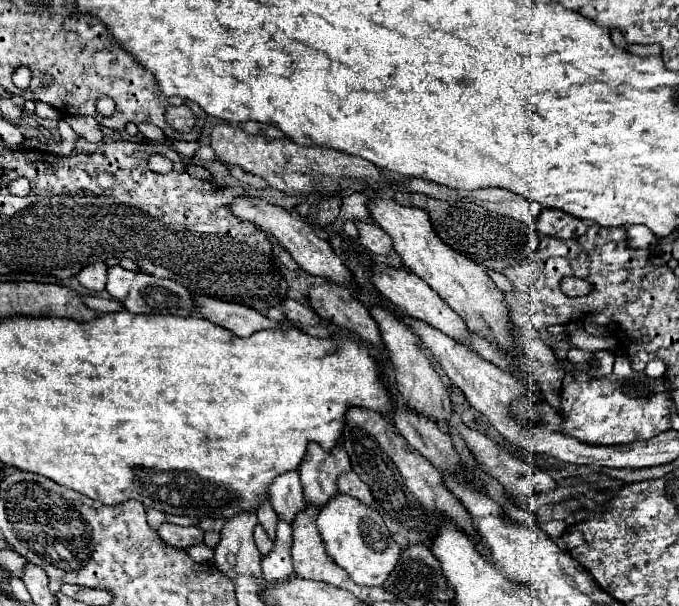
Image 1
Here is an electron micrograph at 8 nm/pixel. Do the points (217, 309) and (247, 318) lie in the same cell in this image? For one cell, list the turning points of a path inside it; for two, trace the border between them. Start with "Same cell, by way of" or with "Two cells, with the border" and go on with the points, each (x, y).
Same cell, by way of (244, 313)

